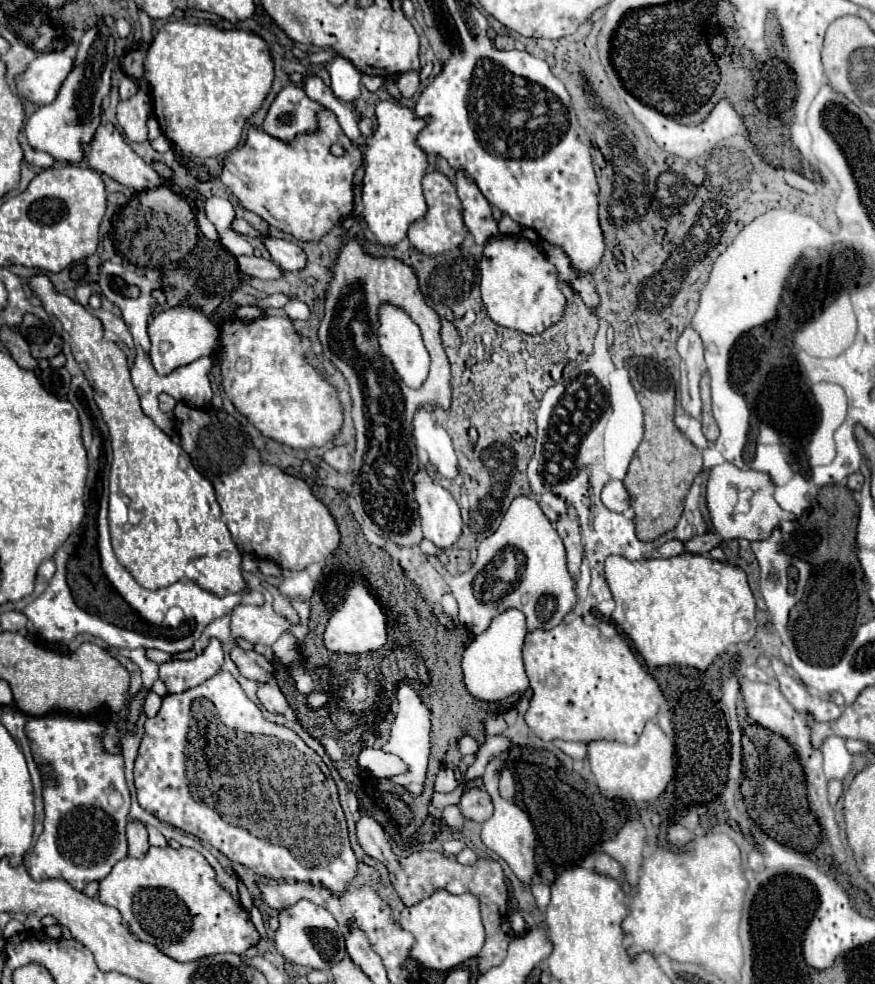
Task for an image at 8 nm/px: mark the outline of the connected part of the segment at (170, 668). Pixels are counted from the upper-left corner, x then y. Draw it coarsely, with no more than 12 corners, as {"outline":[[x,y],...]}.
{"outline":[[211,639],[191,661],[159,667],[167,695],[187,691],[223,665],[223,647]]}

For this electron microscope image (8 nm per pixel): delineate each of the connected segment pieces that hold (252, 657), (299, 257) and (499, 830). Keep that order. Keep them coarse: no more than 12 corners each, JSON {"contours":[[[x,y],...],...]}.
{"contours":[[[231,649],[239,673],[257,683],[275,679],[273,661],[255,653]],[[267,237],[265,247],[283,273],[307,265],[305,251],[293,241]],[[489,787],[481,839],[529,885],[536,834],[525,811]]]}

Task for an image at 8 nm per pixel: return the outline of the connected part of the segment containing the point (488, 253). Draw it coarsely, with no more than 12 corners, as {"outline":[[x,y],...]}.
{"outline":[[525,237],[479,263],[493,323],[537,335],[565,313],[557,269]]}

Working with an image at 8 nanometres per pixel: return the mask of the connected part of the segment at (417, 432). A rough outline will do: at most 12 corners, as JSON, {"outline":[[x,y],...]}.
{"outline":[[429,409],[413,421],[425,461],[445,479],[459,475],[449,433]]}

